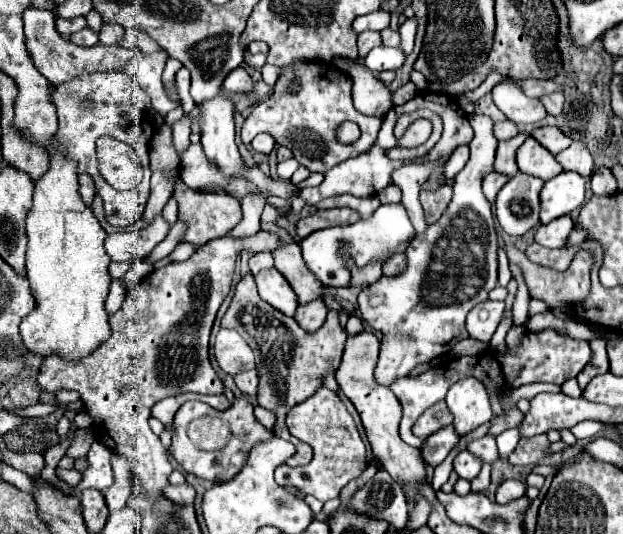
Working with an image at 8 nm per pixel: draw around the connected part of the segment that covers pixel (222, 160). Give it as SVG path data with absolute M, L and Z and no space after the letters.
M223 94L201 104L201 144L207 158L221 168L227 178L241 178L241 154L235 144L233 102Z

